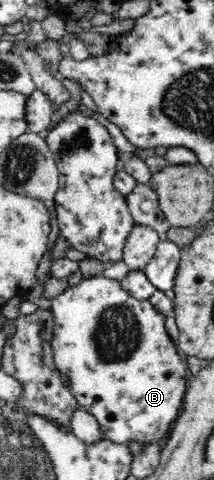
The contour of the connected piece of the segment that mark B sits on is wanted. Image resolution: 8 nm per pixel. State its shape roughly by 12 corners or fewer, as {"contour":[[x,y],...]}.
{"contour":[[50,300],[54,363],[102,437],[155,443],[190,375],[149,300]]}

